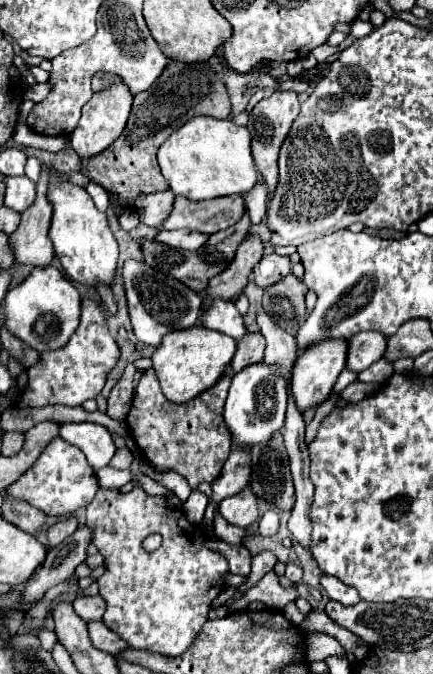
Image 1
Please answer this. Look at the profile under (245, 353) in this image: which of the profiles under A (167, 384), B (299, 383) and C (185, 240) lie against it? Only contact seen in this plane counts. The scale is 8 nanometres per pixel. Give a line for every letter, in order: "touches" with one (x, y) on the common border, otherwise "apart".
A: touches (234, 353)
B: apart
C: apart

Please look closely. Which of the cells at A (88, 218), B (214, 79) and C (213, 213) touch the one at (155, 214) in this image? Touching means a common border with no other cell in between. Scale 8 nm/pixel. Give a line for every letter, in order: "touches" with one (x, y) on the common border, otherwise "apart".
A: apart
B: touches (147, 193)
C: touches (168, 213)

